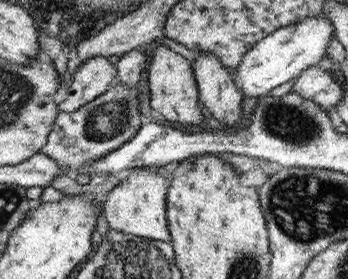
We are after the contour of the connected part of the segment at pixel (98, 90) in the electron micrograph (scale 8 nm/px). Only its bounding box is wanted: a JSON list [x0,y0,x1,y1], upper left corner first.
[60,57,118,113]

